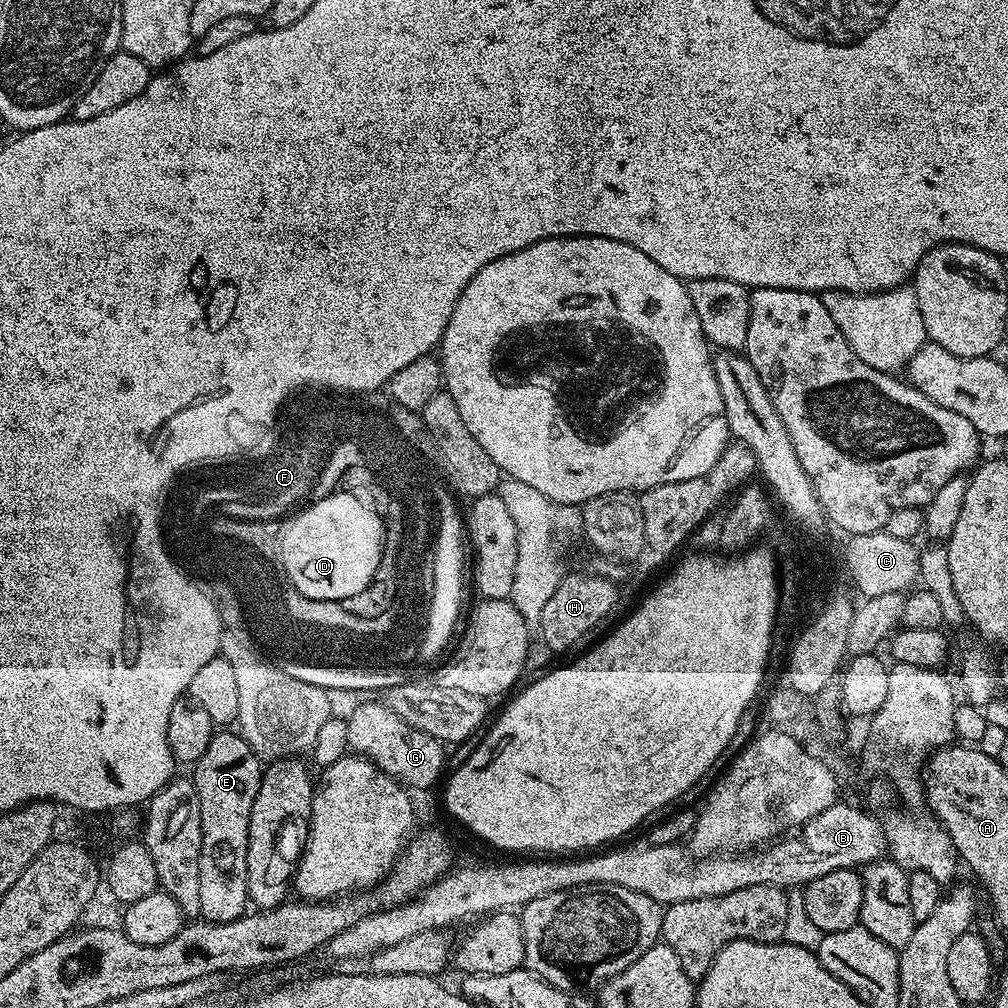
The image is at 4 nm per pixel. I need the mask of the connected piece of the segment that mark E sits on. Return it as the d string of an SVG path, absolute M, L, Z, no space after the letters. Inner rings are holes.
M220 730L213 735L210 746L206 746L206 754L198 758L193 772L196 773L191 773L190 779L198 790L198 810L202 818L202 854L198 862L198 883L202 901L200 916L209 924L234 922L250 908L246 886L246 846L250 834L250 810L258 794L262 761L239 731Z

